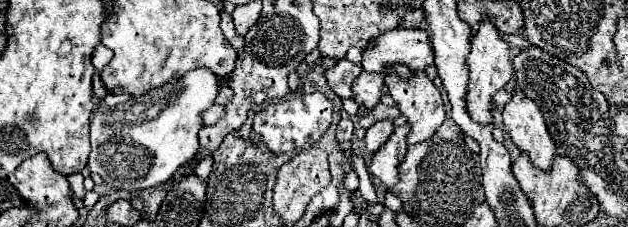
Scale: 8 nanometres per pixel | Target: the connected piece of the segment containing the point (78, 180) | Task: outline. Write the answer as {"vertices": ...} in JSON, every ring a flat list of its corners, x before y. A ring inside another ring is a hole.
{"vertices":[[78,173,78,174,68,176,67,179,69,181,70,188,74,193,74,195,82,199,86,193,86,190,83,184,84,177,80,173]]}

